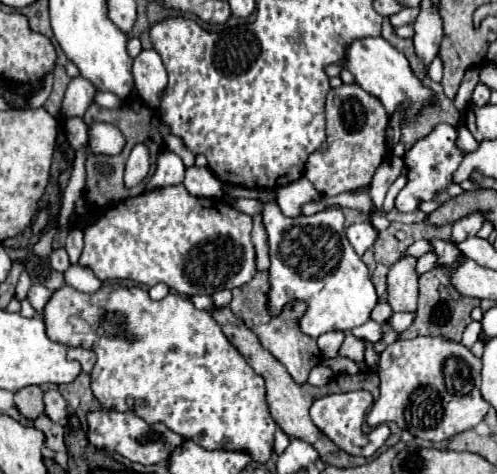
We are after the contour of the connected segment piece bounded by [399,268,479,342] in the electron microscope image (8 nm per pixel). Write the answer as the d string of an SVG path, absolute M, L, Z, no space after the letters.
M433 268L419 276L419 308L415 312L413 324L399 338L415 338L415 336L441 336L445 340L459 342L463 328L471 322L471 310L479 306L479 300L461 296L449 282L449 276L441 268Z

